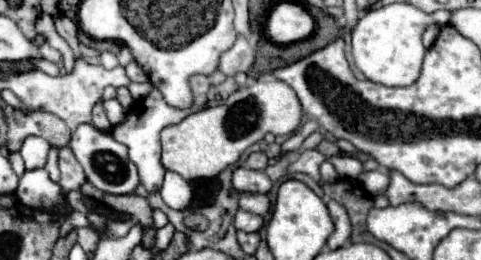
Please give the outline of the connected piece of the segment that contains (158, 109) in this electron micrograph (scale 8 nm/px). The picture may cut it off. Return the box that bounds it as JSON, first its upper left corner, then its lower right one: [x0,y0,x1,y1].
[112,76,210,192]

